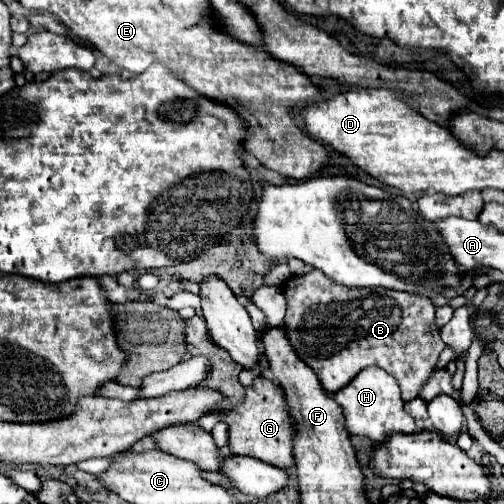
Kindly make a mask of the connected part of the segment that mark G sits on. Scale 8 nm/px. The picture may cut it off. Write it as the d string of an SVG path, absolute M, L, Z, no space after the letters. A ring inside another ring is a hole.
M192 316L190 320L186 320L186 354L182 358L188 360L188 358L194 358L194 356L206 356L210 362L212 362L212 368L208 372L208 376L202 380L202 384L198 388L214 388L218 392L222 392L224 400L216 406L212 406L208 412L210 414L224 414L224 422L228 424L228 450L232 454L240 454L240 456L252 456L252 458L258 458L258 460L264 460L266 464L272 464L272 466L278 466L278 468L292 468L294 466L294 456L292 456L292 420L286 412L286 400L284 400L284 392L280 386L276 386L272 380L266 380L264 376L258 376L254 378L252 386L242 386L240 380L238 380L238 374L244 370L240 364L236 364L226 350L222 350L220 346L216 346L210 338L208 338L208 330L206 330L206 324L202 320L202 316Z

